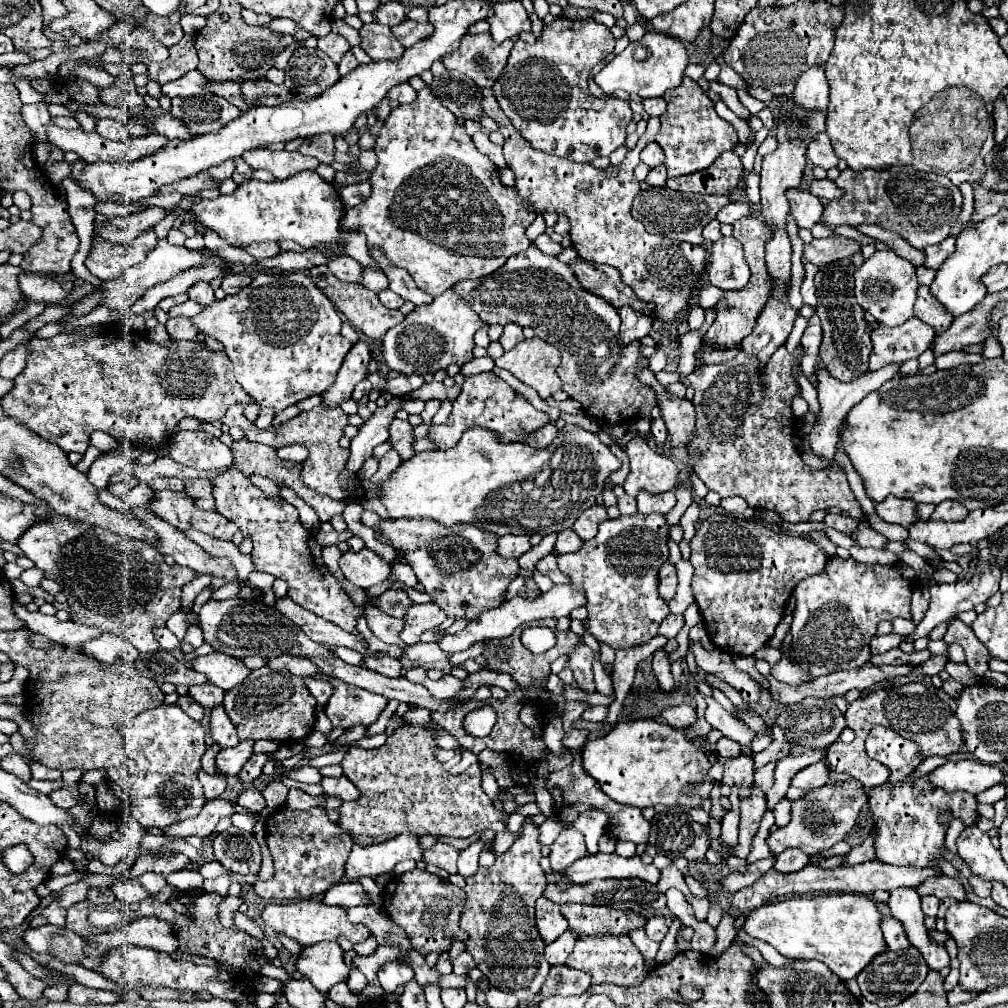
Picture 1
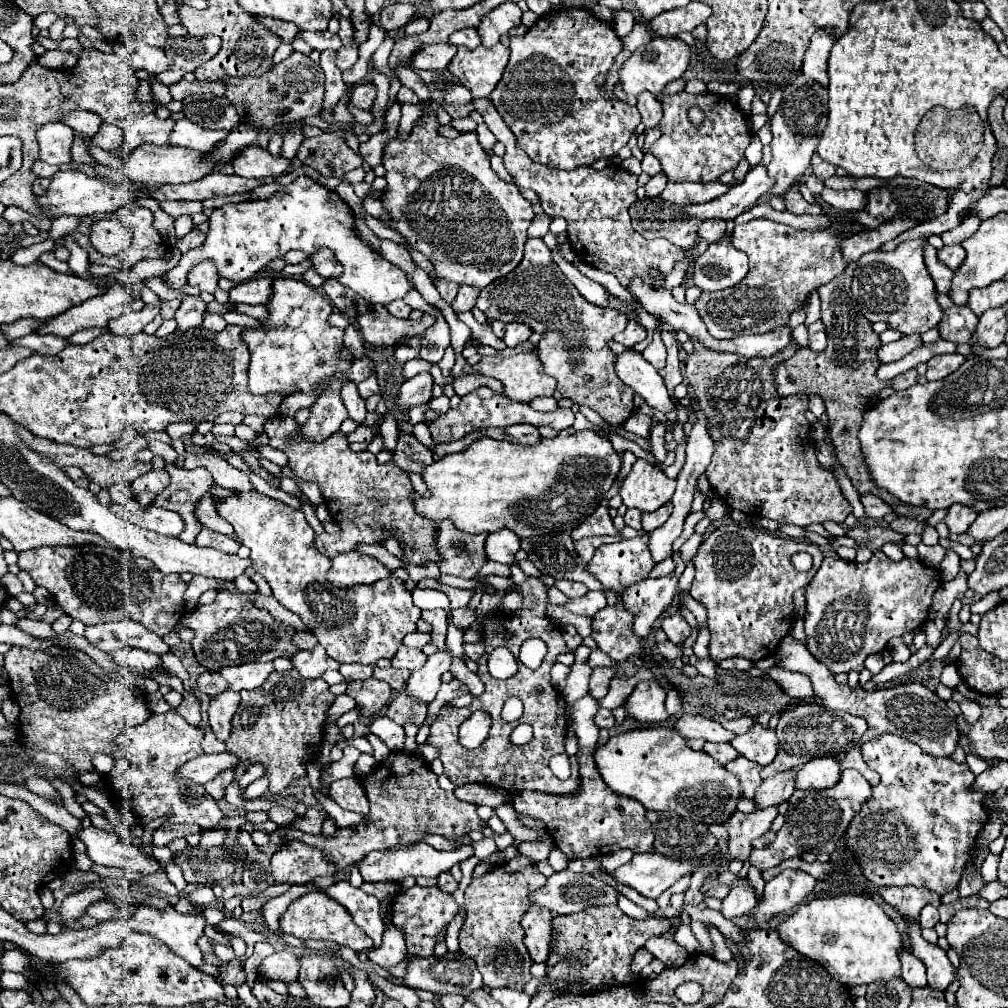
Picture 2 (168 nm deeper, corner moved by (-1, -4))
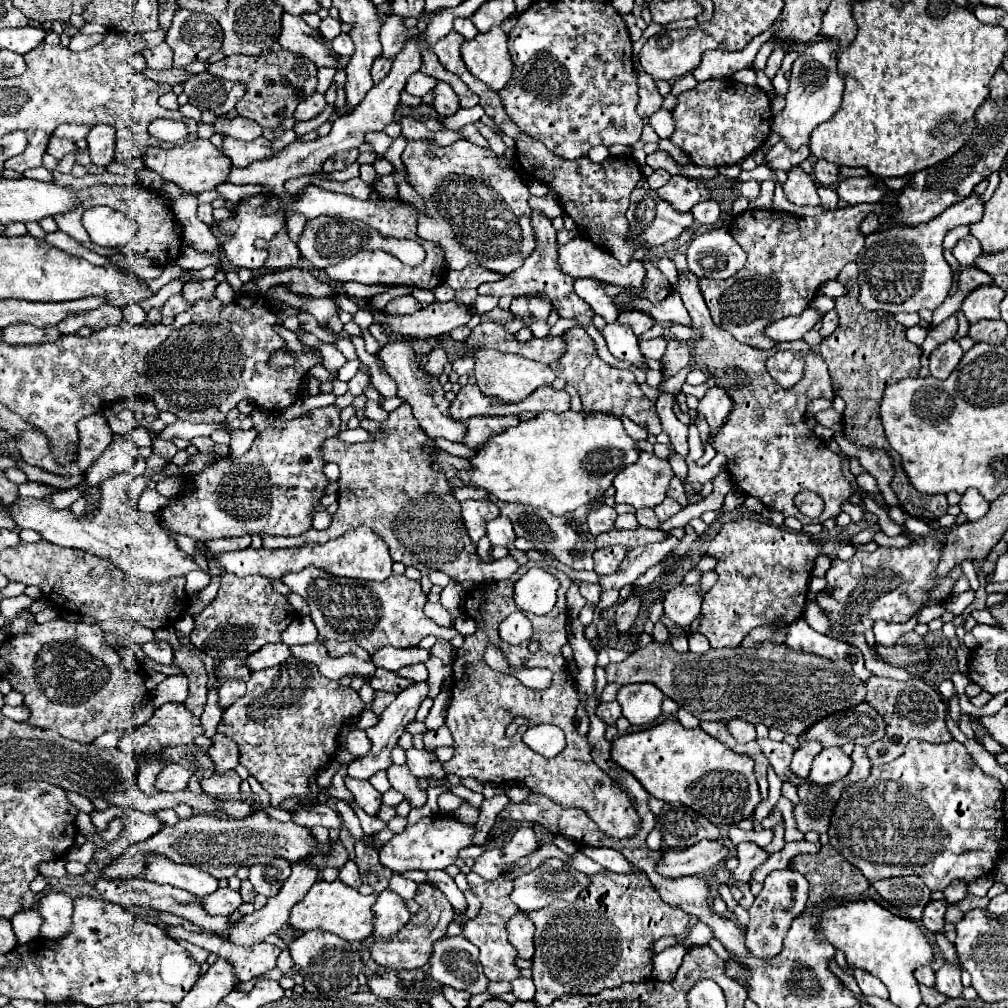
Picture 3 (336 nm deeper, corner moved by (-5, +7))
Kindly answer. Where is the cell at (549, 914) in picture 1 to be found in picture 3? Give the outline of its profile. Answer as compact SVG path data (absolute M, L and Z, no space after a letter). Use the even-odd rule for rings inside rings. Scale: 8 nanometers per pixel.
M516 914L508 920L506 930L510 944L516 948L518 956L530 960L534 956L534 924L524 914Z

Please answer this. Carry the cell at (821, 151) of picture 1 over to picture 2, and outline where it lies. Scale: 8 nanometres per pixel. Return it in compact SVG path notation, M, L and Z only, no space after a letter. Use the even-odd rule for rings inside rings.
M812 155L812 173L818 175L822 181L826 181L828 177L832 177L836 171L836 167L832 167L830 163L826 163L824 159L820 159L820 155Z

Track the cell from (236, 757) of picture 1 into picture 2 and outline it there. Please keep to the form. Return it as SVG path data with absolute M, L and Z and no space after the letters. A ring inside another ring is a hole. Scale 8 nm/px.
M224 751L220 755L200 755L192 761L186 761L178 773L180 777L186 777L186 779L192 779L194 783L204 785L216 775L220 775L220 771L226 771L232 767L236 767L236 755L228 755L228 751Z

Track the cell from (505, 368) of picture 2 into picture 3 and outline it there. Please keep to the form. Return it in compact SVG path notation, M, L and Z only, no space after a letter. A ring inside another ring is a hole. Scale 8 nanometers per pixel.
M478 350L474 354L476 360L476 384L480 386L480 392L492 398L500 398L502 402L518 402L530 396L540 386L552 386L554 372L540 362L526 360L516 354L504 354L496 350Z

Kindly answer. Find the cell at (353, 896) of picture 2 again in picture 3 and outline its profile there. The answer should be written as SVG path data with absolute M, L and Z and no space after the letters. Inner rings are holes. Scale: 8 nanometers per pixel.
M348 860L342 868L340 868L340 880L352 888L360 888L362 880L360 880L360 874L358 874L358 868L354 864L354 860Z

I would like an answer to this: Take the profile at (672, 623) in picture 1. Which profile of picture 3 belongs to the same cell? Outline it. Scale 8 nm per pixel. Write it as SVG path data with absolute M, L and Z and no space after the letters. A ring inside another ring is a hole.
M678 584L674 586L664 600L664 614L678 626L688 628L694 618L700 614L704 594L700 592L698 584Z

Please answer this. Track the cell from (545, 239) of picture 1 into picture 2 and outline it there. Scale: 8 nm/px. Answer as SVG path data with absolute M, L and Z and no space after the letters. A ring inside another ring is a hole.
M552 249L552 259L556 261L556 265L560 265L560 269L564 271L564 275L576 285L576 289L580 291L580 295L584 299L588 299L590 303L596 303L600 307L608 307L608 295L604 293L604 287L598 285L598 283L594 283L594 281L590 281L576 267L572 267L572 263L564 259L564 255L560 253L560 249Z

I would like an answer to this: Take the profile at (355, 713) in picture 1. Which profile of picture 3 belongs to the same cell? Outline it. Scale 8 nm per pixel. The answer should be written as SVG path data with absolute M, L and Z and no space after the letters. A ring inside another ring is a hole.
M378 668L378 670L376 670L376 676L370 680L370 686L372 686L374 690L392 692L392 694L402 692L402 690L408 688L410 684L414 684L414 682L408 680L408 678L402 678L402 676L398 676L398 674L394 674L394 672L382 670L382 668Z

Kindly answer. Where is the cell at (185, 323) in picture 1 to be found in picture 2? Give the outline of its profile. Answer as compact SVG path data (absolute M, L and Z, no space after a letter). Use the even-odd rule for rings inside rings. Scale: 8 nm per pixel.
M186 297L180 305L180 309L176 311L174 319L178 323L180 331L188 331L188 329L198 329L202 325L202 317L204 317L204 309L206 303L198 297Z

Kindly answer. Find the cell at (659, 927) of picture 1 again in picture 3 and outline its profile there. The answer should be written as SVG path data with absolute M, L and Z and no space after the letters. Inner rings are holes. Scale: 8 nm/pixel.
M682 944L666 948L664 952L656 954L654 956L654 978L660 980L660 982L672 980L676 976L676 972L678 972L680 964L682 964L684 954L686 954L686 948Z

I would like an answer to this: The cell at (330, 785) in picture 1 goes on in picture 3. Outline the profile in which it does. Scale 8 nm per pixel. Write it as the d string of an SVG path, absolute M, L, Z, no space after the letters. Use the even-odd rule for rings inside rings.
M346 776L346 788L352 792L356 804L370 816L376 816L382 804L382 794L374 790L374 786L368 780L352 780Z

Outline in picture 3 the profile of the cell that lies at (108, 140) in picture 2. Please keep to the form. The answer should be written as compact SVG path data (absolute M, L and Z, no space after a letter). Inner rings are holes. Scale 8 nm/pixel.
M98 124L88 132L88 136L86 136L88 152L96 166L108 166L112 162L114 138L116 138L116 130L106 124Z

